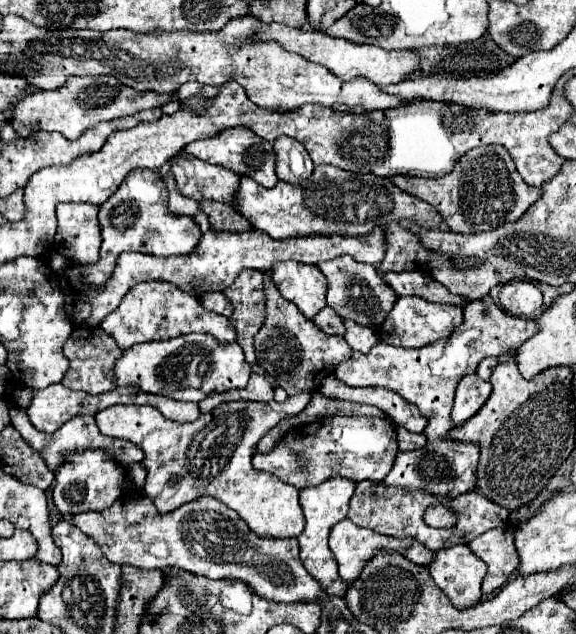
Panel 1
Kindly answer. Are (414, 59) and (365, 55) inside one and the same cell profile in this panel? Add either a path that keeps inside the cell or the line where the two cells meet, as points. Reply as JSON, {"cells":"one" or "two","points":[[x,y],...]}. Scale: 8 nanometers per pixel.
{"cells":"one","points":[[373,64]]}

